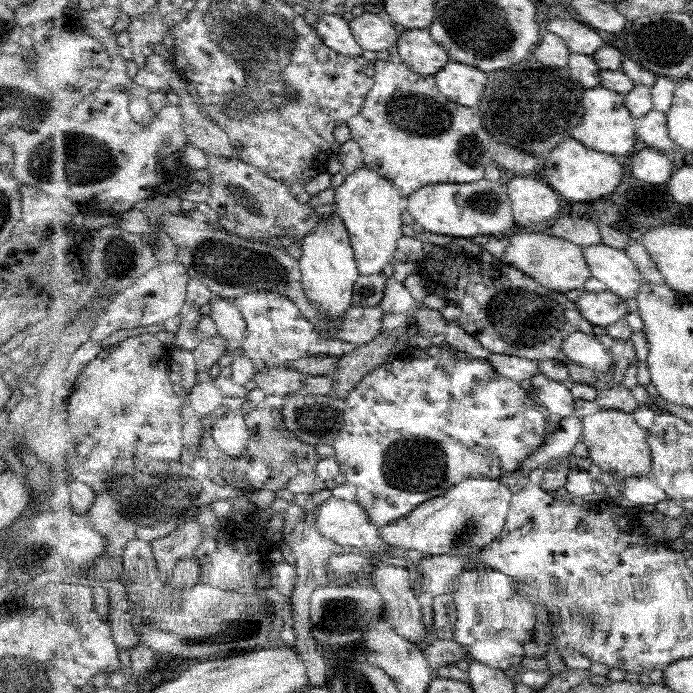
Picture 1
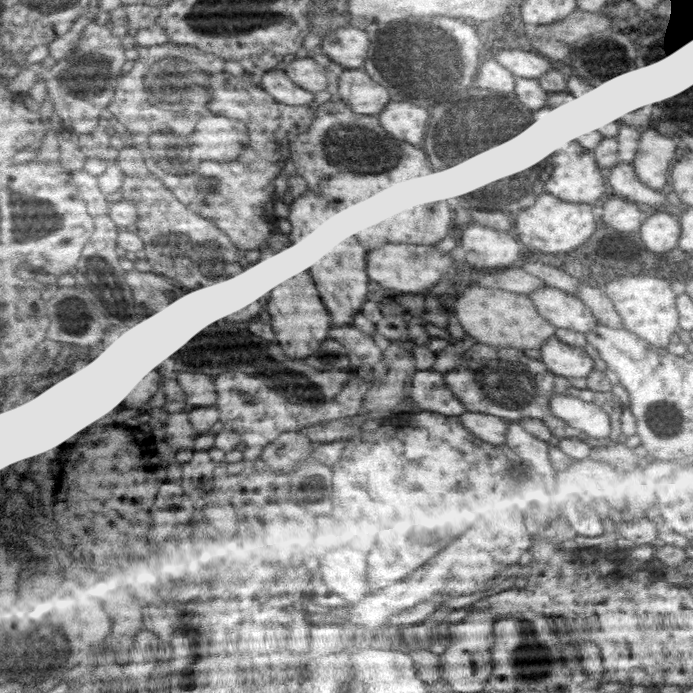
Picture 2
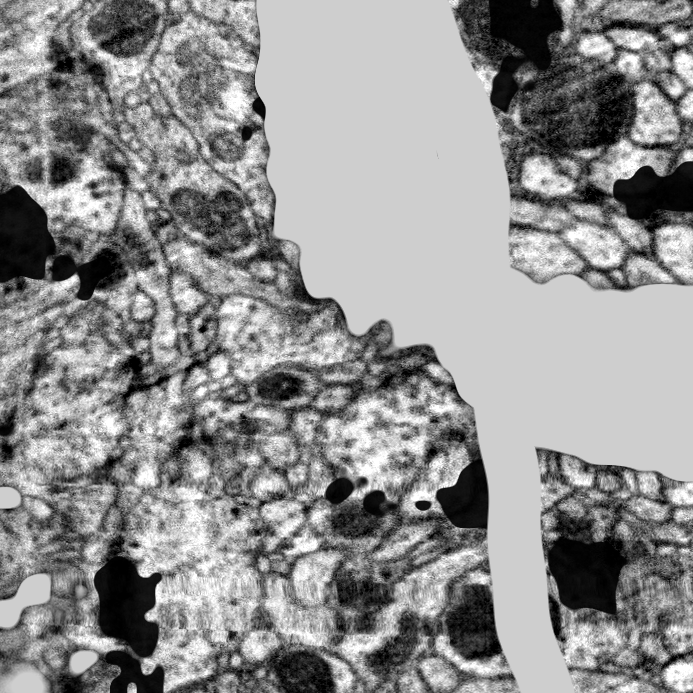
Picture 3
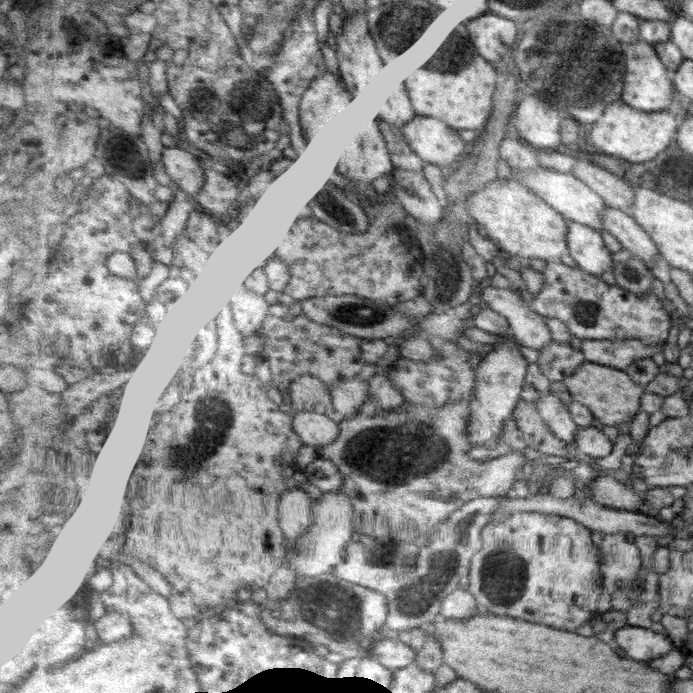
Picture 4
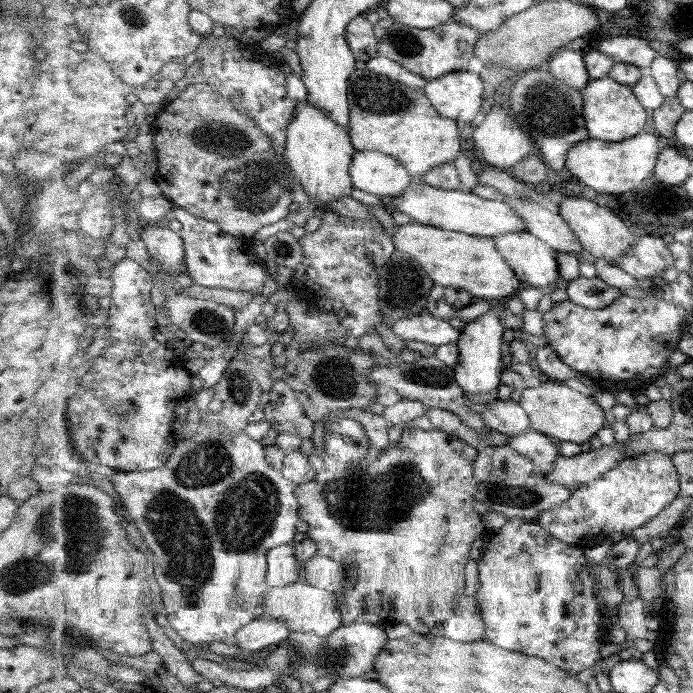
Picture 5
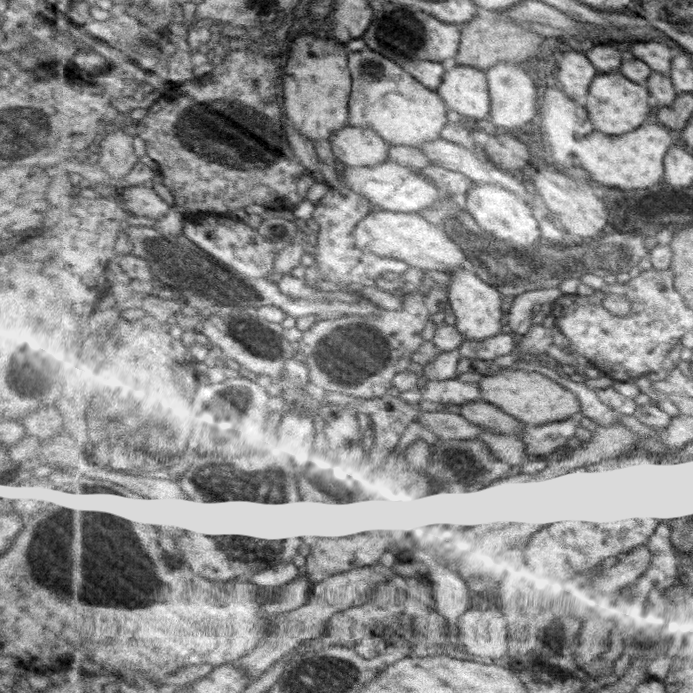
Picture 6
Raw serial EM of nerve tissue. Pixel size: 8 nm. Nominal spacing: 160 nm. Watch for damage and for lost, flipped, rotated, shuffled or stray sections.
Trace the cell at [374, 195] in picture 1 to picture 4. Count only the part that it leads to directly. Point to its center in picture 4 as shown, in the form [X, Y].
[364, 73]

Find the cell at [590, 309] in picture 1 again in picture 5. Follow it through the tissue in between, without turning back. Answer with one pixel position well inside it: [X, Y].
[536, 262]

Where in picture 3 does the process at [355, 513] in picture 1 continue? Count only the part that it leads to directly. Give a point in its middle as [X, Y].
[286, 518]

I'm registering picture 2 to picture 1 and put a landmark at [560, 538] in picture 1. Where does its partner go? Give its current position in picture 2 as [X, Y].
[579, 581]

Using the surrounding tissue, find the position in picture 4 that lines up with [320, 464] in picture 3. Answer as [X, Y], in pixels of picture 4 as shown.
[368, 394]

